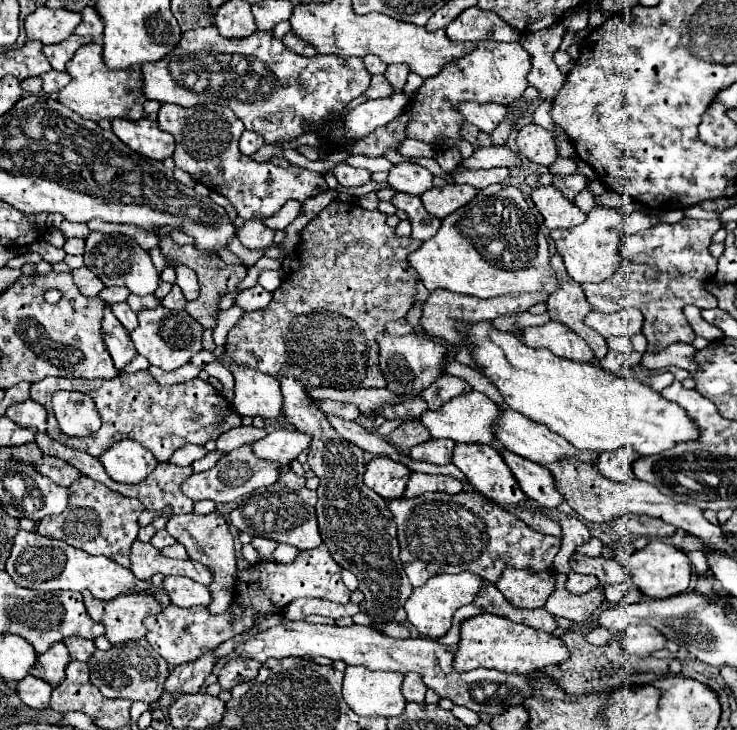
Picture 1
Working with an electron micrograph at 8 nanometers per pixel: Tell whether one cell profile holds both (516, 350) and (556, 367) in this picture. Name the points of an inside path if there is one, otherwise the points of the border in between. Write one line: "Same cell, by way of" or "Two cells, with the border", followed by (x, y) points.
Same cell, by way of (530, 365)

